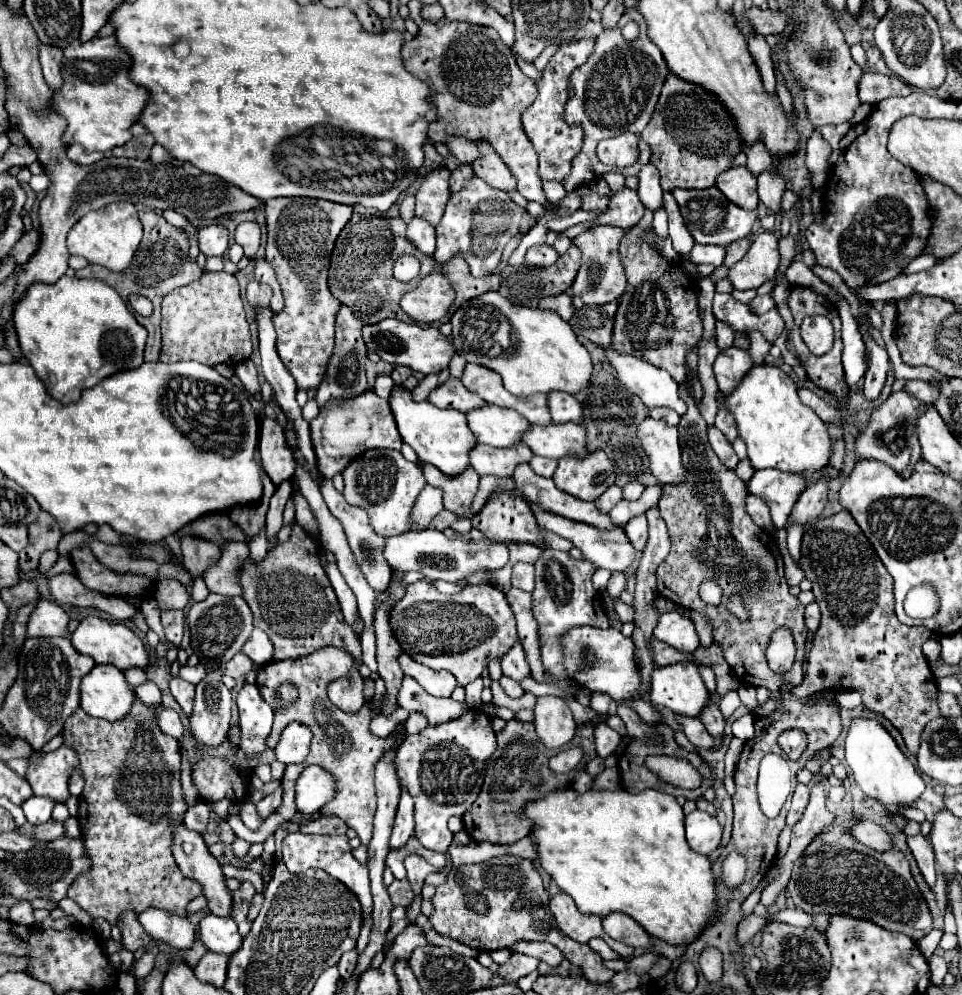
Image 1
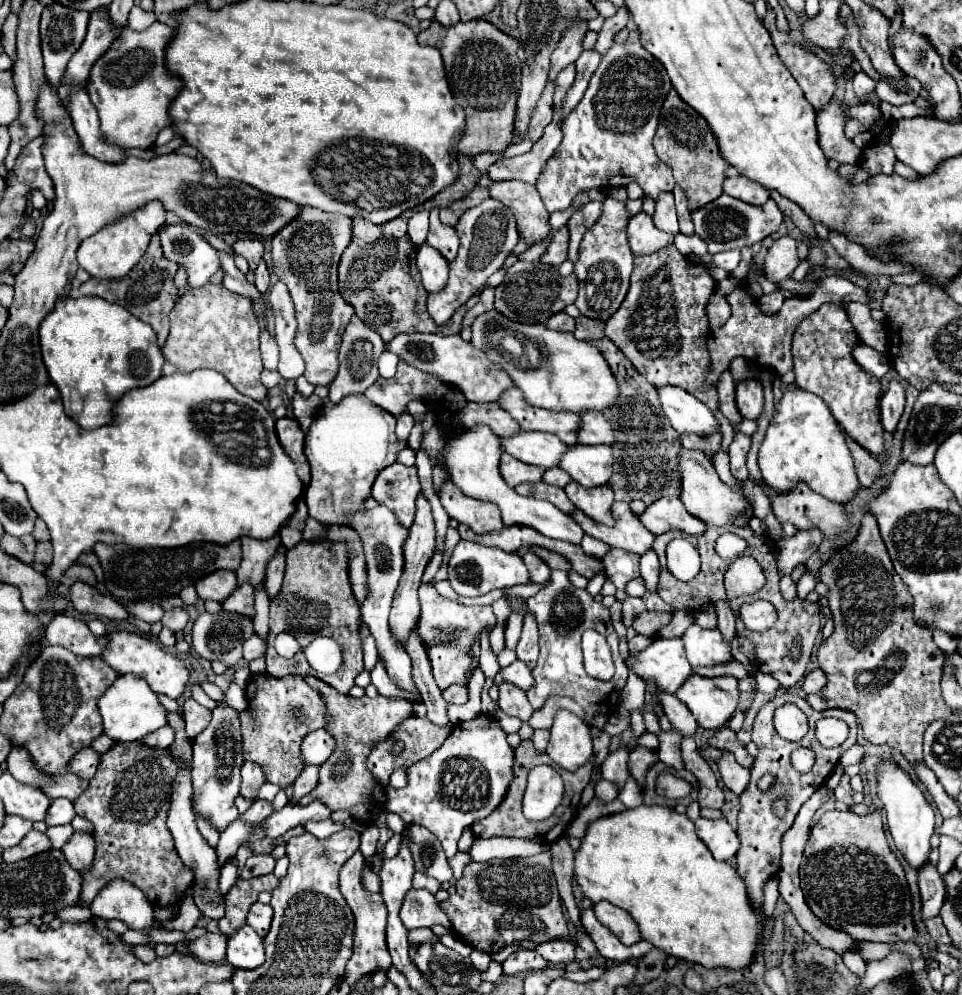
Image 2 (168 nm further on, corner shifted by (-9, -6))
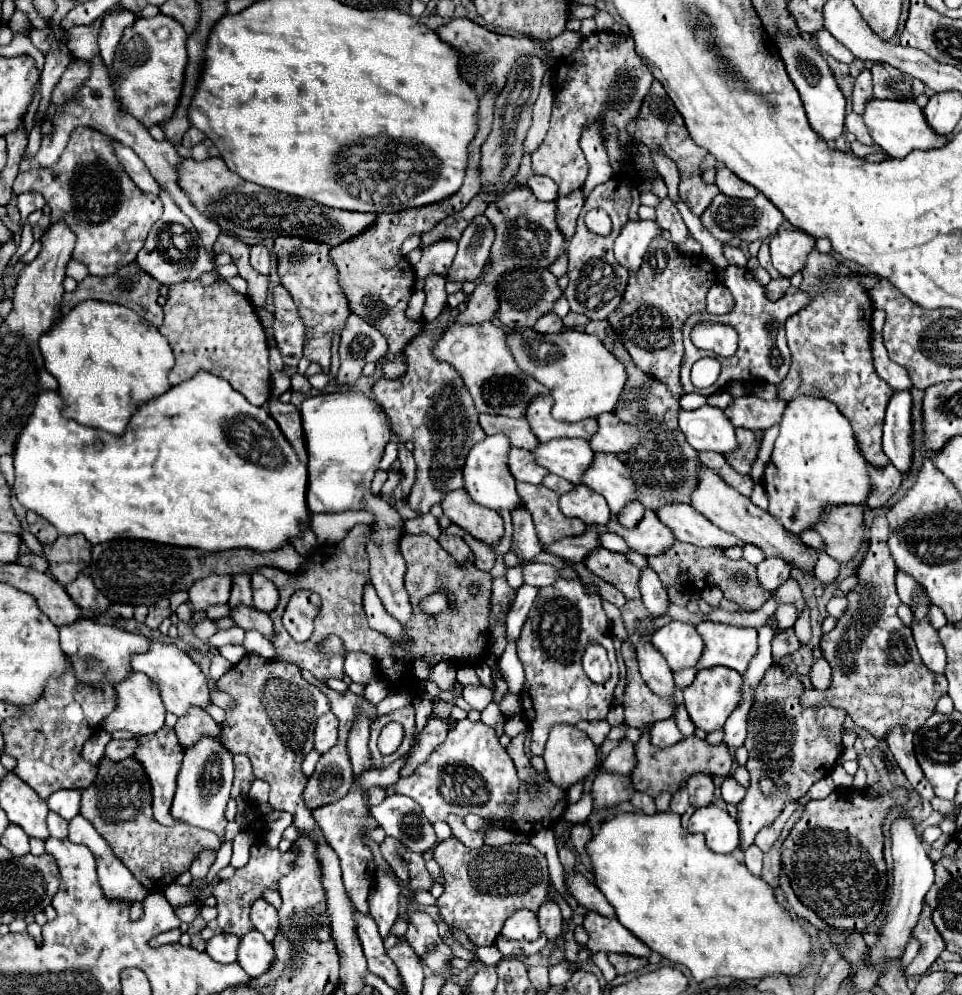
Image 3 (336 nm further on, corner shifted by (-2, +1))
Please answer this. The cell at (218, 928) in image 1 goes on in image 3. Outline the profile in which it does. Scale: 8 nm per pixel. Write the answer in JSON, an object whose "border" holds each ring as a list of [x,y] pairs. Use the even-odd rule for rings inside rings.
{"border":[[[253,930],[245,938],[241,938],[239,946],[239,966],[251,976],[257,978],[265,974],[275,962],[273,946],[263,938],[261,932]]]}

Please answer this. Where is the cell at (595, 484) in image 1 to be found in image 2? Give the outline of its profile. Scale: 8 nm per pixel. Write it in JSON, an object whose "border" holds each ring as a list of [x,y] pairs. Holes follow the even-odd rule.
{"border":[[[570,481],[566,485],[566,495],[568,499],[582,509],[588,517],[592,517],[594,521],[600,521],[604,525],[612,525],[614,519],[610,515],[610,505],[614,501],[614,491],[610,485],[600,485],[600,487],[580,487],[580,483]]]}

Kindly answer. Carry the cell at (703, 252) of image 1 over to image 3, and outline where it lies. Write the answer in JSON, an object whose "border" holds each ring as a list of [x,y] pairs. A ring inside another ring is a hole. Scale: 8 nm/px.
{"border":[[[725,246],[725,248],[723,248],[723,254],[725,254],[729,266],[741,266],[741,268],[747,266],[747,258],[743,256],[743,252],[741,252],[739,248],[729,248],[729,246]]]}

